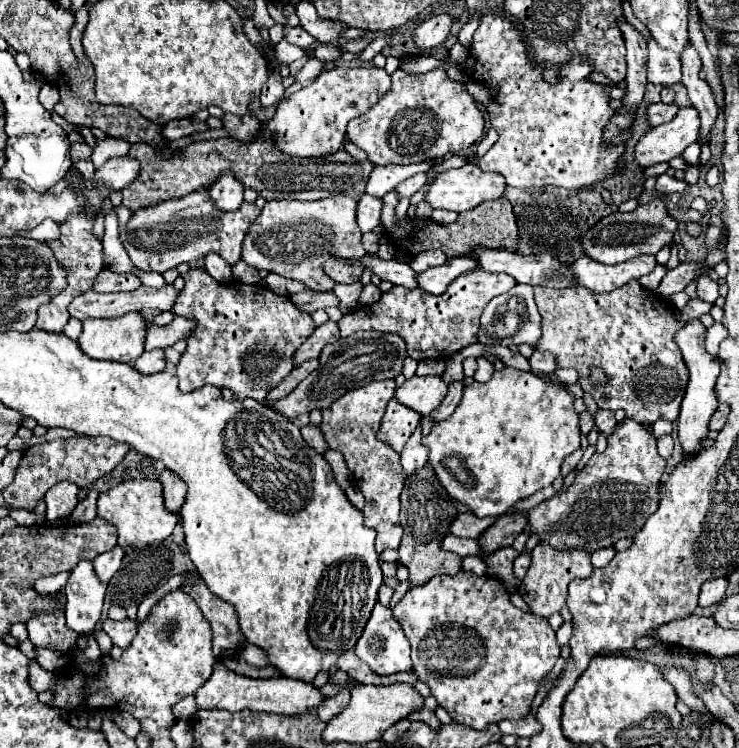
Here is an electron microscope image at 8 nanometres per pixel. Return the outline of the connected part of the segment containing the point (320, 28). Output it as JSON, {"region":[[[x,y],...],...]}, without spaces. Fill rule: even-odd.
{"region":[[[297,3],[295,13],[301,21],[301,27],[313,35],[319,43],[335,43],[341,39],[341,35],[347,31],[347,25],[343,21],[331,21],[331,19],[323,19],[317,15],[317,11],[313,9],[311,3]]]}

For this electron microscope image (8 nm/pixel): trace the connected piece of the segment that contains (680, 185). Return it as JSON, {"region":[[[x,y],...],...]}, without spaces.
{"region":[[[659,175],[657,177],[657,183],[655,183],[655,189],[659,193],[687,193],[689,191],[689,183],[687,181],[679,181],[679,179],[673,179],[669,175]]]}

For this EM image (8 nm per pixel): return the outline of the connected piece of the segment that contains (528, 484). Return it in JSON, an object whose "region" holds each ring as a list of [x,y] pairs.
{"region":[[[505,367],[505,369],[501,369],[501,371],[495,371],[493,377],[491,377],[487,383],[477,383],[477,381],[475,381],[475,383],[467,385],[467,387],[465,387],[465,393],[463,393],[463,399],[459,401],[459,405],[457,405],[457,409],[453,411],[453,415],[451,415],[449,419],[439,421],[437,425],[433,425],[431,433],[429,433],[427,437],[423,437],[423,445],[429,449],[429,465],[433,467],[433,471],[435,471],[435,475],[437,475],[437,479],[441,481],[443,489],[445,489],[455,501],[467,505],[467,509],[469,509],[475,517],[487,517],[487,515],[489,515],[489,517],[501,517],[501,515],[513,513],[513,507],[515,507],[521,499],[525,499],[525,497],[533,495],[535,491],[539,491],[539,489],[543,489],[543,487],[547,487],[547,485],[551,485],[553,479],[559,477],[563,459],[565,459],[569,453],[573,453],[575,449],[579,449],[579,437],[581,437],[581,433],[579,433],[577,413],[573,411],[573,397],[571,397],[565,389],[561,389],[561,387],[557,387],[557,385],[549,385],[543,377],[537,377],[537,375],[531,373],[531,371],[519,371],[519,369]]]}

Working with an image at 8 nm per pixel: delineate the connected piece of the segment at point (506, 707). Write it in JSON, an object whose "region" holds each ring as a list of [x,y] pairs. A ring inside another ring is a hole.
{"region":[[[471,571],[437,575],[427,585],[409,589],[393,609],[393,617],[411,643],[413,671],[417,669],[419,681],[431,687],[433,697],[453,721],[473,729],[485,729],[501,719],[523,719],[529,713],[539,681],[559,661],[559,645],[547,619],[513,607],[505,587],[489,575],[479,577]]]}

